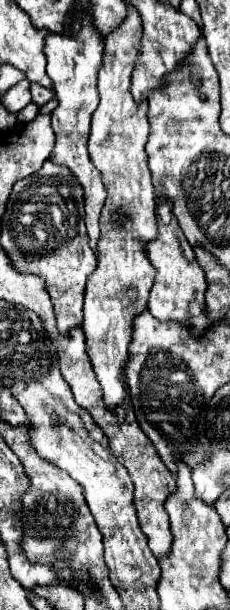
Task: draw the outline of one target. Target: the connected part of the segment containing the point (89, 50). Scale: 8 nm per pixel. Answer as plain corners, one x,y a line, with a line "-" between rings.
83,18
83,26
77,34
69,34
67,30
63,34
49,34
45,40
45,56
47,56
47,74
53,80
53,92
59,100
59,106
51,114
51,124
57,136
55,148
49,156
51,162
67,166
77,182
83,186
85,192
85,224
89,232
89,246
95,250
99,240
99,212
105,202
105,186
101,182
99,170
93,166
89,150
87,150
87,138
91,128
91,114
95,112
99,104
97,96
97,72
103,64
103,42
99,40
99,34
91,26
91,18

